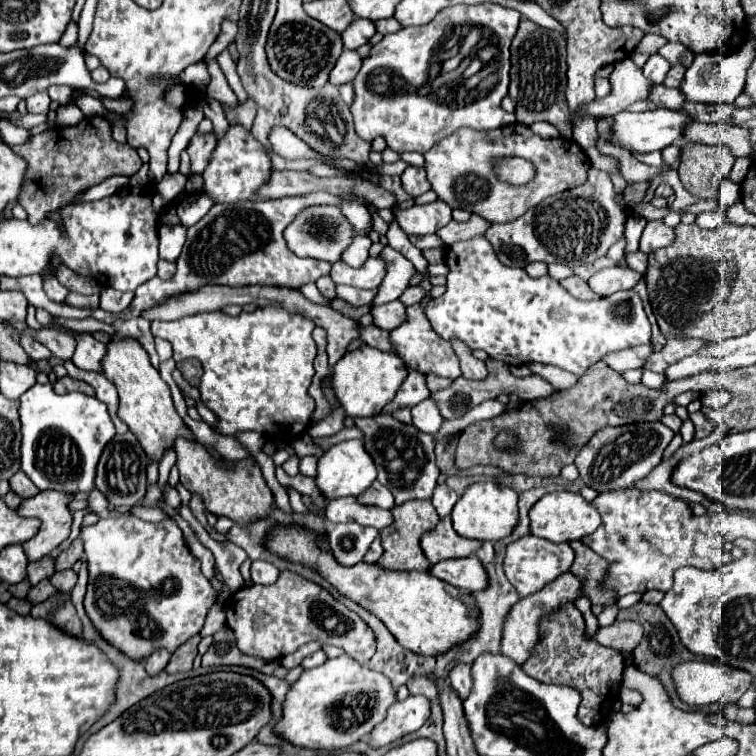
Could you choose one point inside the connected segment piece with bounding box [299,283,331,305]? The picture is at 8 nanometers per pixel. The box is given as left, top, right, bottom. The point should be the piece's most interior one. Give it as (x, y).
(310, 291)

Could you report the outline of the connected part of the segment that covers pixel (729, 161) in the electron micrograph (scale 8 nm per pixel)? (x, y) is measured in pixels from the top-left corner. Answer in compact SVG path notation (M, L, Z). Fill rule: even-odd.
M685 143L681 155L679 179L685 189L697 199L717 199L719 185L723 179L729 179L735 157L725 145L699 145Z

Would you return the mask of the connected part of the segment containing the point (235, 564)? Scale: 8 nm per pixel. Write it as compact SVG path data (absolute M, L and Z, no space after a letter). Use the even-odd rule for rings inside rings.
M177 483L177 491L179 491L179 495L181 495L181 501L185 503L185 505L183 505L183 503L179 505L177 515L183 517L183 519L191 525L191 529L195 531L197 539L199 539L207 549L211 549L211 553L215 555L217 569L219 569L219 573L223 575L223 583L229 587L229 591L231 591L232 594L239 591L239 589L245 585L245 583L243 583L243 577L241 577L241 573L239 573L239 567L241 567L241 563L247 559L247 553L245 553L241 547L233 545L231 541L215 541L215 539L205 531L205 527L201 527L201 523L193 517L191 509L187 507L189 499L191 499L191 493L183 487L183 483Z

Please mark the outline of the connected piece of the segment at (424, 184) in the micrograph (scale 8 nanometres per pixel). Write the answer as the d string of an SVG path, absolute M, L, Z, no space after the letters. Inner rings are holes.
M407 167L401 175L401 183L403 189L411 195L411 197L419 197L423 193L427 193L431 189L427 177L425 177L425 169L423 167Z

